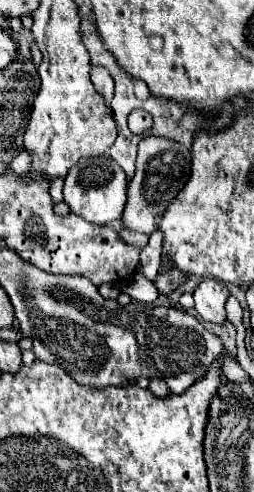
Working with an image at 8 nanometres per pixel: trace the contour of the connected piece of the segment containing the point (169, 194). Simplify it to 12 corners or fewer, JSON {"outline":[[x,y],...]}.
{"outline":[[145,135],[123,227],[159,229],[187,183],[191,153]]}

